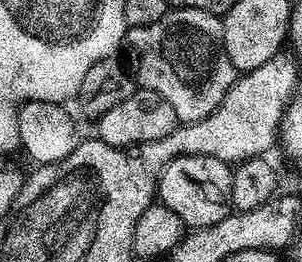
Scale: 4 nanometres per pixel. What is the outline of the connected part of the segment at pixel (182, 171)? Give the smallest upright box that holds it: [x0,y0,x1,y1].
[158,155,234,228]

